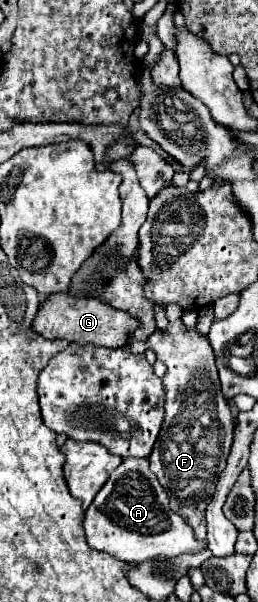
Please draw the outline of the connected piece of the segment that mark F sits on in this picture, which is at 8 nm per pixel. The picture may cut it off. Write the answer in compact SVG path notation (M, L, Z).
M169 304L167 308L167 320L169 326L165 330L153 332L147 340L143 342L131 342L129 350L131 352L147 352L153 350L157 354L157 360L165 362L167 374L165 374L165 390L167 390L167 402L165 402L165 420L161 426L161 434L157 440L157 446L153 448L149 462L151 462L151 472L157 476L159 484L167 490L169 494L169 506L173 512L177 512L181 518L187 520L187 524L193 528L197 540L205 540L205 508L213 498L217 480L225 468L231 442L233 442L233 416L227 400L223 398L221 392L213 392L217 388L219 376L217 376L217 366L215 366L215 354L207 338L199 334L195 328L187 330L187 326L181 320L181 308L177 304Z

